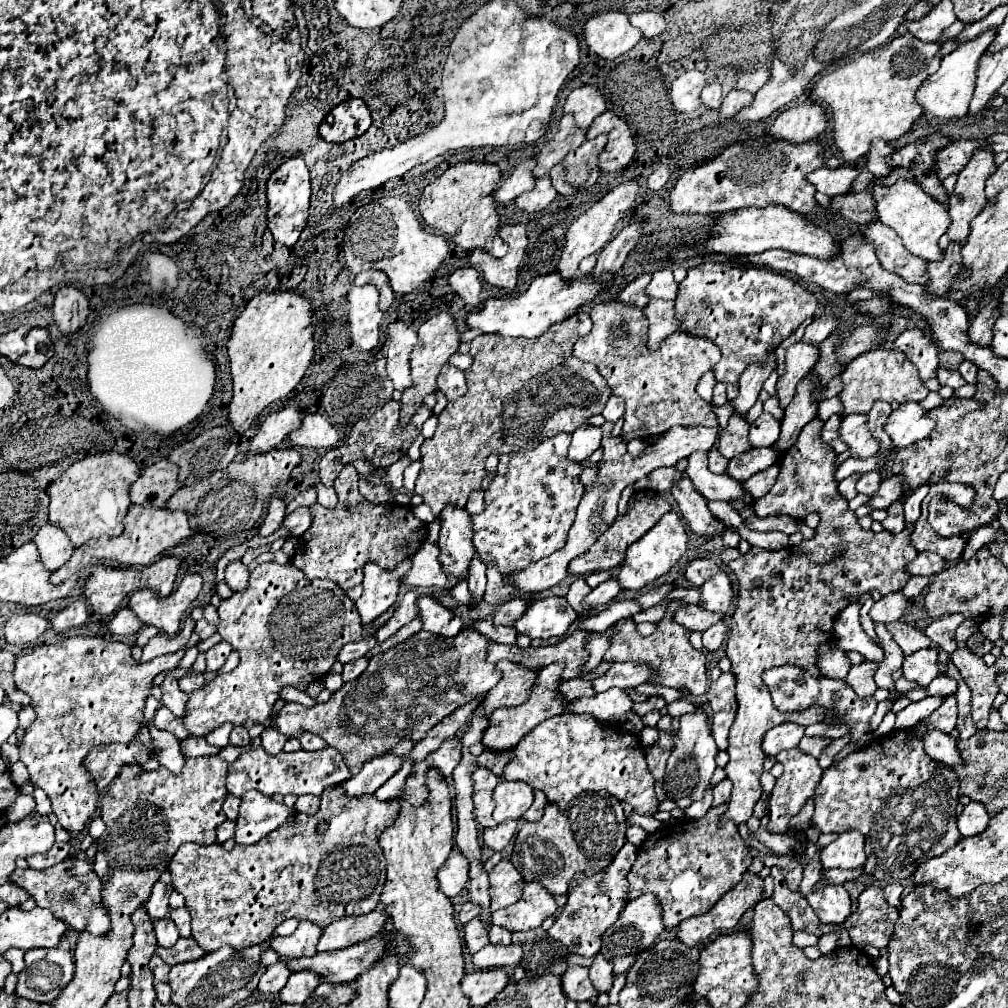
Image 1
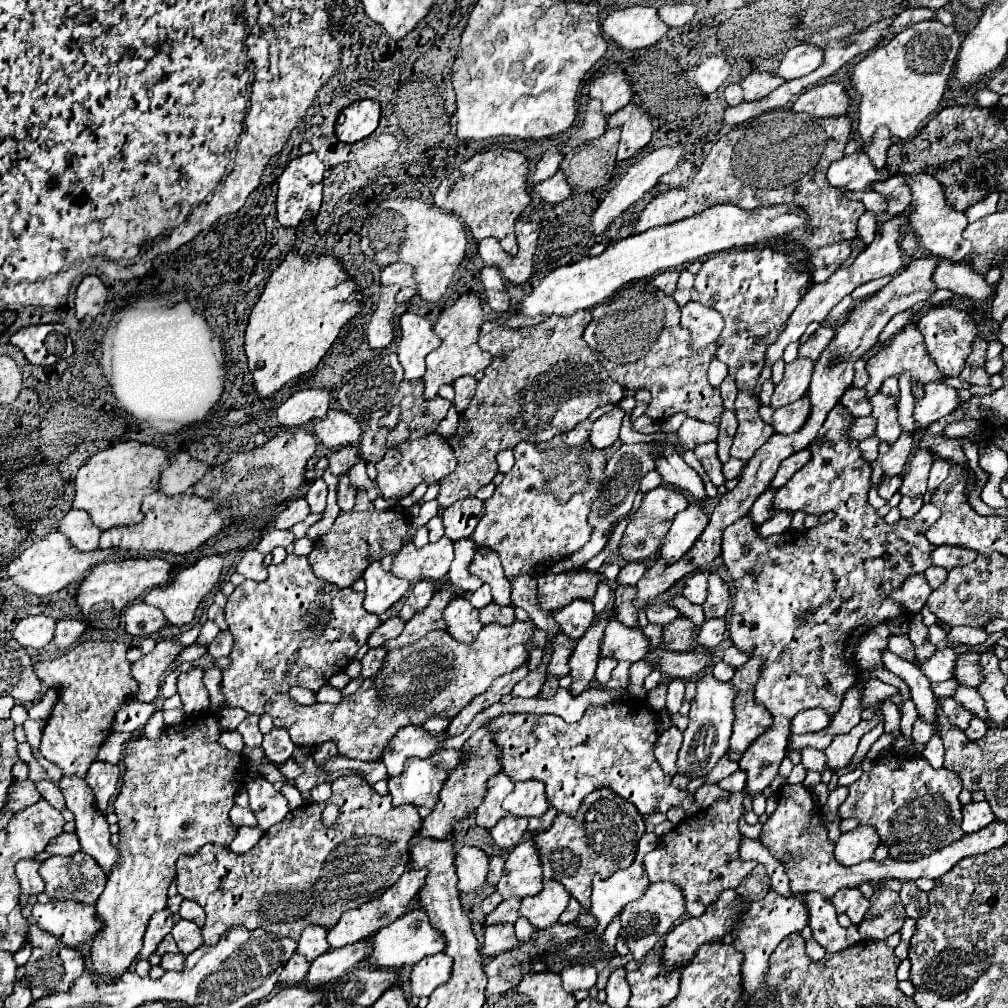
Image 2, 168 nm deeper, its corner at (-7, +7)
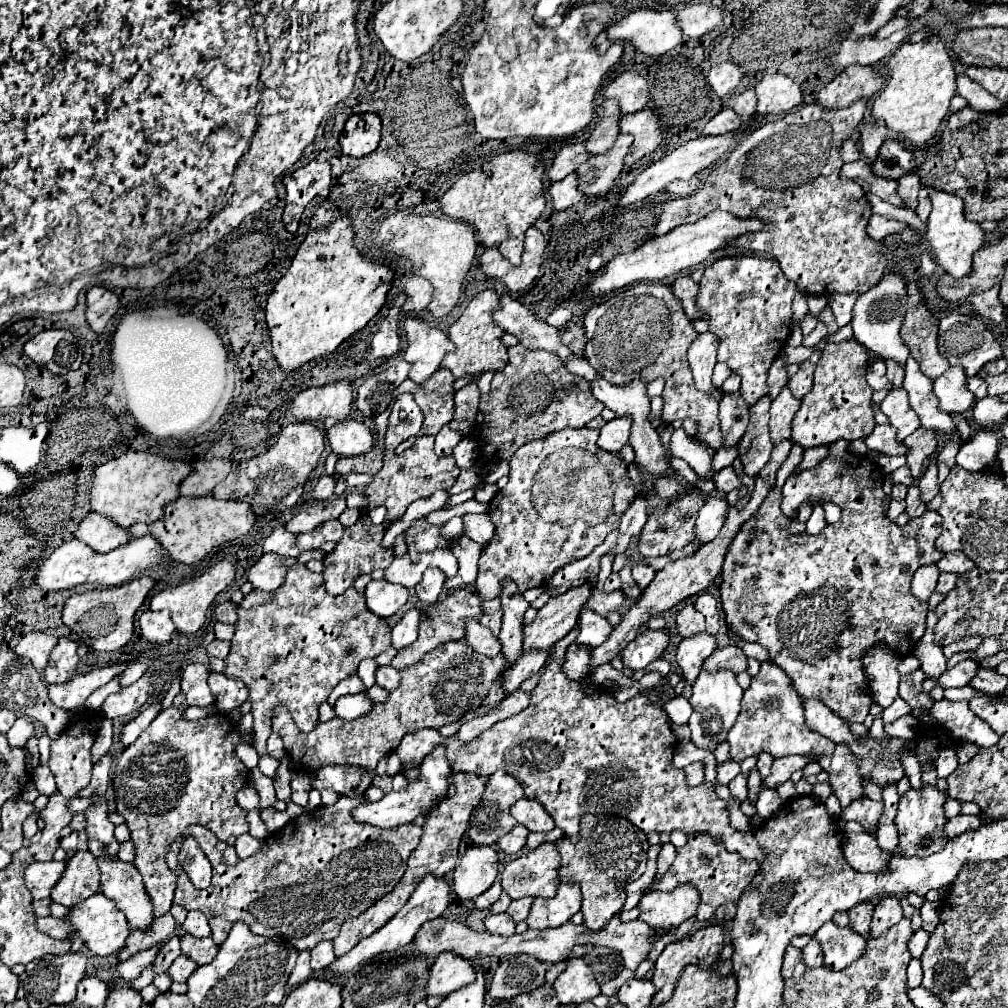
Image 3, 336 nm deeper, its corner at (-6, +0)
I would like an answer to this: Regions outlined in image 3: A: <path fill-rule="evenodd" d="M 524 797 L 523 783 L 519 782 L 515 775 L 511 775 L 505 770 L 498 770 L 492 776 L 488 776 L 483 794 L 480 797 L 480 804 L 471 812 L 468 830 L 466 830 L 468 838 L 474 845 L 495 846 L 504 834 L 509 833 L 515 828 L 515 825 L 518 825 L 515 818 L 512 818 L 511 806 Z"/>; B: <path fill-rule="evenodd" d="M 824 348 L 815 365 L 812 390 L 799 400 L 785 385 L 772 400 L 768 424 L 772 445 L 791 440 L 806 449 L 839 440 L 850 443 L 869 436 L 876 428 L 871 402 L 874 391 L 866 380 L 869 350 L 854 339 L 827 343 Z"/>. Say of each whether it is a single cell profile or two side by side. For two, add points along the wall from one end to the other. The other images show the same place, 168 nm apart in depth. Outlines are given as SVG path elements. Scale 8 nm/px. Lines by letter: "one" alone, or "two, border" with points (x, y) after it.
A: one
B: two, border (802, 400), (800, 407), (794, 413), (790, 439)

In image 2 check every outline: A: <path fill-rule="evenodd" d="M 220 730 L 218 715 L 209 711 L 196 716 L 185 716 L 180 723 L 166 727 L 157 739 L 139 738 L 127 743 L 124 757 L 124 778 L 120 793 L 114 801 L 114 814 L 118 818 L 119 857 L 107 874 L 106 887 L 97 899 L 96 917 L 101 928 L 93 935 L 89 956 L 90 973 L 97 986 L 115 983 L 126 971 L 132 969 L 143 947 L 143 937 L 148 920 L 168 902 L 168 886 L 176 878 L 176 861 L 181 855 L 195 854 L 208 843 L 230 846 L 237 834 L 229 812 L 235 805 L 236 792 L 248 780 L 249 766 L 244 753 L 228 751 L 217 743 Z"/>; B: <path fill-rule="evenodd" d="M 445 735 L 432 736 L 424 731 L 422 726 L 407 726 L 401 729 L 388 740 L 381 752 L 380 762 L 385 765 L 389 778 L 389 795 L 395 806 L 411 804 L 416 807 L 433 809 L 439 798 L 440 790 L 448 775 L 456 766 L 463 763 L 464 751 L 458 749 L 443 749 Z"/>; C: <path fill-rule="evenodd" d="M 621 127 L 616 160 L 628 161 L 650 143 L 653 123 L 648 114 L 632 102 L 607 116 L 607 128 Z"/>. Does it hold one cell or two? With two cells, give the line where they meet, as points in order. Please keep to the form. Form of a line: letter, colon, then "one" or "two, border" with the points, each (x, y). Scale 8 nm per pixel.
A: one
B: two, border (442, 749), (436, 750), (424, 758), (409, 758), (401, 772), (389, 778)
C: one

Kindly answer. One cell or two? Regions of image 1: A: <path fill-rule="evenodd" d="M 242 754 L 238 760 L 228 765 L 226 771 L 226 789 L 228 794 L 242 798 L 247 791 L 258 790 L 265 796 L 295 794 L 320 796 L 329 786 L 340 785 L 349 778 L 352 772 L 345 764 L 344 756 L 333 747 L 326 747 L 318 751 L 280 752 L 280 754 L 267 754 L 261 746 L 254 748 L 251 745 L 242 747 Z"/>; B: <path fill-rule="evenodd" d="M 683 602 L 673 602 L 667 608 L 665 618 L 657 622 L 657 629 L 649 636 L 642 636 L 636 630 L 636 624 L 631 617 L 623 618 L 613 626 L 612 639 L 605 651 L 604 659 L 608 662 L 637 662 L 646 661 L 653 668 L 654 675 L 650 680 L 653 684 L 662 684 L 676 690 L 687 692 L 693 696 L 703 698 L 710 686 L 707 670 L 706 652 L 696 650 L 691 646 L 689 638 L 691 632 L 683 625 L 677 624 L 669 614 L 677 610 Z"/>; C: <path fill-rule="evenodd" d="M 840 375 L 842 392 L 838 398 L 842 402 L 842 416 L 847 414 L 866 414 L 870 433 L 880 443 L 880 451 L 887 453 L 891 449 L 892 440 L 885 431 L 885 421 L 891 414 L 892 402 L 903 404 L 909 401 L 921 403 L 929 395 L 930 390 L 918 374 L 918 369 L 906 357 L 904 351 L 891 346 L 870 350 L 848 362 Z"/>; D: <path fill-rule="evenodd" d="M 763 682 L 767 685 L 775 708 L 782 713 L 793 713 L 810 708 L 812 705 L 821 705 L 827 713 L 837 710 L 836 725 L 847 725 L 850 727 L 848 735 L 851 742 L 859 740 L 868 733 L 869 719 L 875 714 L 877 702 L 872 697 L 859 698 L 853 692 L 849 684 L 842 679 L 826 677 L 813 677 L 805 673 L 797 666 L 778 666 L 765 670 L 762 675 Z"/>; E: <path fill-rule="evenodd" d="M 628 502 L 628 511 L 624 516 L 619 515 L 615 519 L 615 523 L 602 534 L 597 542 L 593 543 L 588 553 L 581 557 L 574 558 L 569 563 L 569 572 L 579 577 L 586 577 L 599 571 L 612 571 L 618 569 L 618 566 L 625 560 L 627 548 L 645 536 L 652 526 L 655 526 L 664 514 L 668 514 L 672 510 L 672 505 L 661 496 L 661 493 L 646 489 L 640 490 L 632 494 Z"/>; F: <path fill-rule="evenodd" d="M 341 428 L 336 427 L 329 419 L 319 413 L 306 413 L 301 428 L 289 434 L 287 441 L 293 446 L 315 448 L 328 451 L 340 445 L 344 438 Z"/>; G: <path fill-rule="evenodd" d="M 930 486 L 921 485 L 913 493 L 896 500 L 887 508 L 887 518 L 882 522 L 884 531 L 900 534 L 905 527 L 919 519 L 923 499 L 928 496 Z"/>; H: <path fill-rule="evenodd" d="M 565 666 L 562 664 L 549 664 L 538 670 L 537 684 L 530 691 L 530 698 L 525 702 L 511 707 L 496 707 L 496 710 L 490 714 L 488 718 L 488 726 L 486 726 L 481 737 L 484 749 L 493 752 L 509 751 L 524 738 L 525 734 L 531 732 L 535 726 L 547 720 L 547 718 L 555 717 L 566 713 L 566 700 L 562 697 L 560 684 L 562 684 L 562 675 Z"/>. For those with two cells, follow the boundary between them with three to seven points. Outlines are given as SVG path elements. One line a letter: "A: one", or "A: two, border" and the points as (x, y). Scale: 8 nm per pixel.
A: one
B: one
C: two, border (890, 402), (877, 399), (872, 404), (868, 414)
D: one
E: one
F: one
G: two, border (903, 498), (903, 516), (906, 526)
H: one

